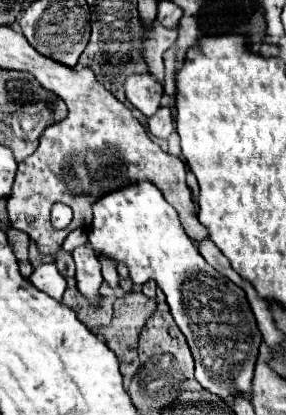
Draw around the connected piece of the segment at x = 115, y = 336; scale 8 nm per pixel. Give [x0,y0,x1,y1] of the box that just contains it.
[95,291,155,377]

